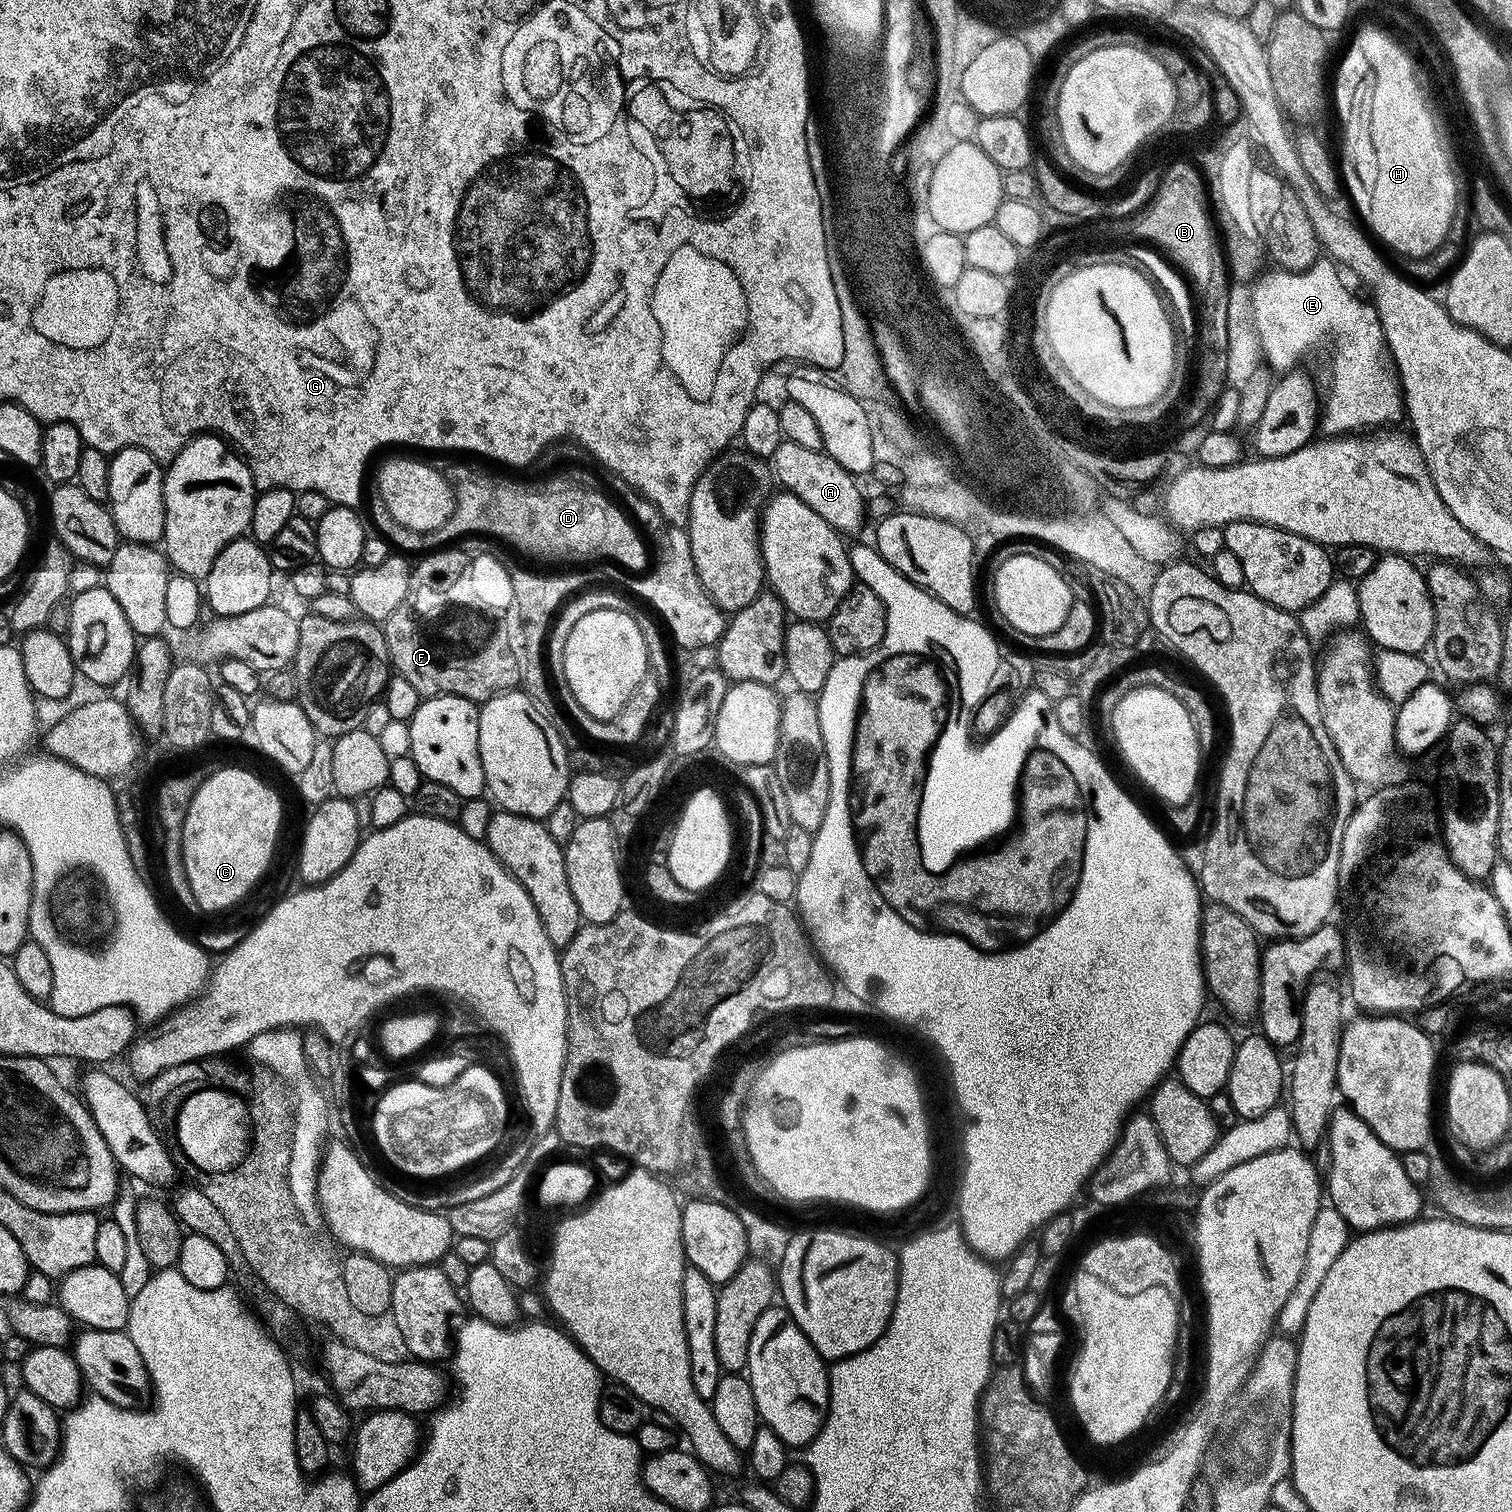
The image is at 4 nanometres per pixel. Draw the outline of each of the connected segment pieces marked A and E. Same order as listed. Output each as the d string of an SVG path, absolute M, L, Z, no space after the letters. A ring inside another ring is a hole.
M784 439L774 450L770 461L771 471L780 479L779 487L792 492L806 502L819 517L826 519L832 528L842 534L858 531L866 521L866 500L857 486L857 479L824 451L814 451L797 442Z
M1319 256L1306 270L1290 271L1272 268L1261 273L1251 285L1251 318L1258 336L1261 355L1265 363L1276 372L1293 369L1296 361L1303 358L1326 337L1334 338L1336 344L1330 368L1330 388L1322 402L1319 427L1327 437L1347 435L1353 432L1380 428L1396 424L1405 417L1403 389L1399 372L1392 361L1391 352L1385 342L1381 319L1375 303L1360 300L1352 294L1338 274L1337 263L1328 256Z

